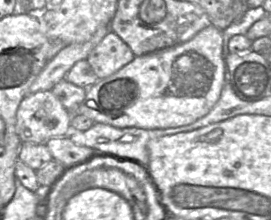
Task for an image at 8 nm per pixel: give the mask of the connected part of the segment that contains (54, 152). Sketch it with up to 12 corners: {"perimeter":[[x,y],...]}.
{"perimeter":[[67,136],[45,145],[53,159],[73,167],[107,154]]}

